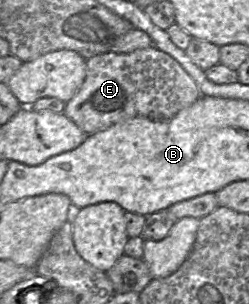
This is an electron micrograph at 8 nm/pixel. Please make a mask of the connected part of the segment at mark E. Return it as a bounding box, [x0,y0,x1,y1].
[63,46,202,135]

